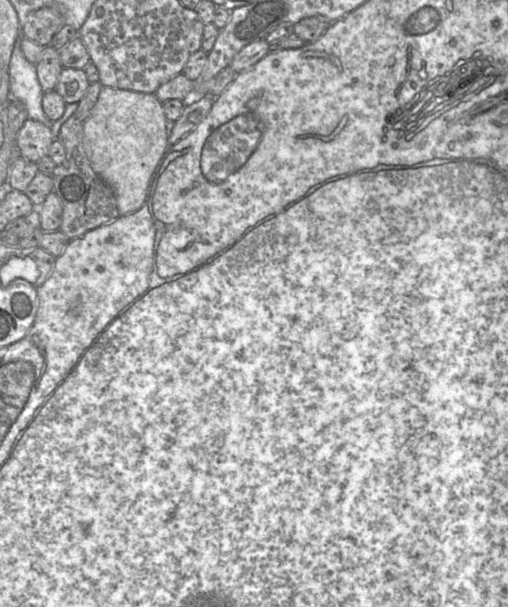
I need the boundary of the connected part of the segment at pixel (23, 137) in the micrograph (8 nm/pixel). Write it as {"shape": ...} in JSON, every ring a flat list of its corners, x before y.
{"shape":[[27,118,18,132,16,147,24,158,38,162,49,154,53,140,50,127,40,121]]}

